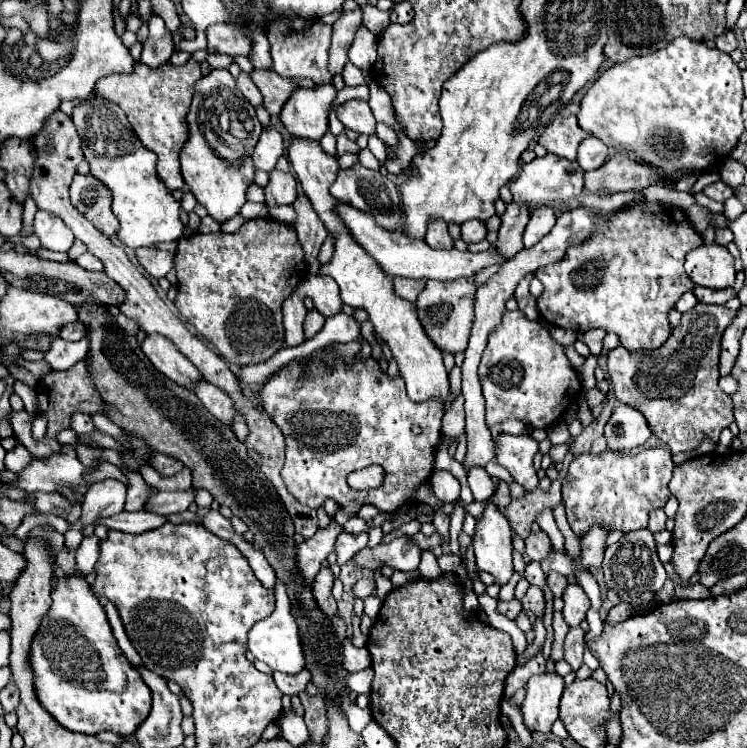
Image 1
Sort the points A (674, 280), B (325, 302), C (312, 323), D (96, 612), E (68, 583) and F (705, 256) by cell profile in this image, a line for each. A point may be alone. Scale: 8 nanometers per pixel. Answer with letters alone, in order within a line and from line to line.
A
B
C
D E
F

